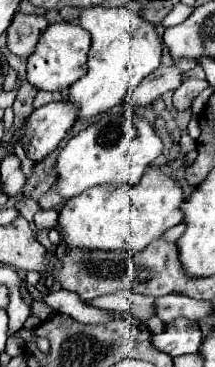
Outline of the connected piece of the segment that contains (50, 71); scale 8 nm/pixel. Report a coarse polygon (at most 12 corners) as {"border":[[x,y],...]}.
{"border":[[48,25],[28,57],[36,89],[68,89],[88,69],[90,33]]}

